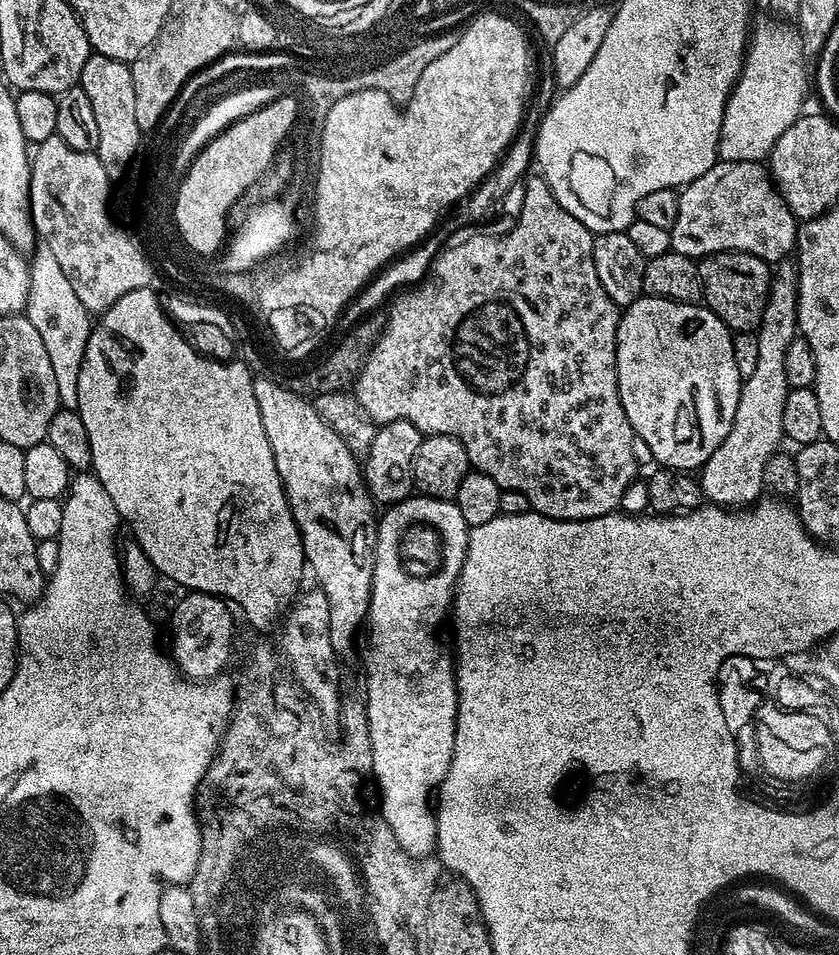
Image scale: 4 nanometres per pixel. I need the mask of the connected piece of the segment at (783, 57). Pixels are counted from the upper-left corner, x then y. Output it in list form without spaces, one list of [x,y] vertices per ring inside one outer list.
[[[783,19],[764,20],[751,29],[748,51],[744,53],[744,69],[736,79],[736,85],[728,99],[728,105],[722,118],[720,131],[719,159],[763,161],[771,152],[774,142],[786,134],[792,125],[805,111],[804,99],[808,96],[808,68],[803,50],[803,38],[795,23],[783,24]]]

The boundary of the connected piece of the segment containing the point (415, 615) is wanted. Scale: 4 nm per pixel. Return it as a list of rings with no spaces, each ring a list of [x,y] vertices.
[[[413,494],[400,503],[391,505],[388,512],[379,517],[376,527],[376,560],[374,566],[374,578],[372,579],[372,597],[368,600],[368,619],[366,628],[368,632],[368,700],[366,707],[370,726],[370,742],[372,743],[372,776],[374,784],[380,787],[380,812],[383,823],[394,834],[398,846],[414,857],[428,858],[437,851],[436,846],[436,813],[433,808],[434,793],[448,777],[448,771],[452,765],[452,755],[456,746],[456,707],[460,701],[458,691],[458,668],[454,663],[453,653],[436,637],[436,631],[444,624],[444,619],[449,619],[454,608],[456,595],[456,583],[460,577],[460,571],[466,558],[468,549],[468,533],[470,531],[466,518],[462,518],[462,510],[458,510],[456,503],[450,500],[435,500],[432,496]]]

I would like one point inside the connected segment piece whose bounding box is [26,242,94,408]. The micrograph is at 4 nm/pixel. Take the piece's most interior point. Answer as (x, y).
(65, 325)

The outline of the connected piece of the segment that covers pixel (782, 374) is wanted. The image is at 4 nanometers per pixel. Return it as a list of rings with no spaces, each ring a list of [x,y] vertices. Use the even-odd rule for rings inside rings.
[[[792,262],[777,263],[774,272],[776,277],[768,295],[768,305],[756,332],[758,370],[754,370],[754,374],[746,377],[740,385],[738,410],[734,414],[730,434],[726,434],[722,446],[718,446],[714,454],[710,454],[710,458],[698,472],[703,499],[729,510],[743,509],[761,499],[766,488],[764,475],[767,463],[781,451],[780,440],[785,439],[784,411],[789,389],[786,352],[798,338],[796,307],[800,301],[800,278],[797,265]]]

